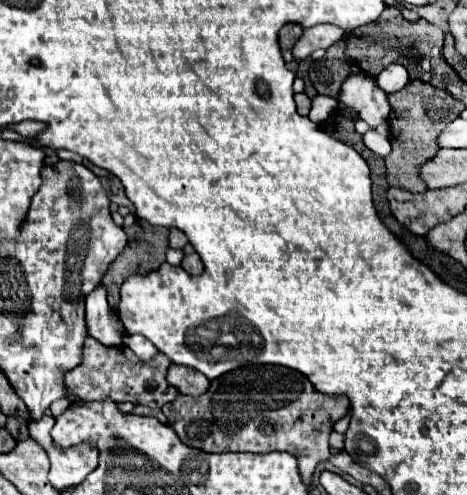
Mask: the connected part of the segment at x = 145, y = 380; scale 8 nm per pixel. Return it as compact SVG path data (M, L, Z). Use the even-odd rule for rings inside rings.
M89 337L83 347L83 363L65 375L65 385L69 393L81 401L111 399L115 403L129 401L133 405L161 409L179 395L179 391L165 379L171 363L173 361L165 353L157 353L153 359L143 361L127 347L105 347L99 345L99 341L95 341L93 337Z

